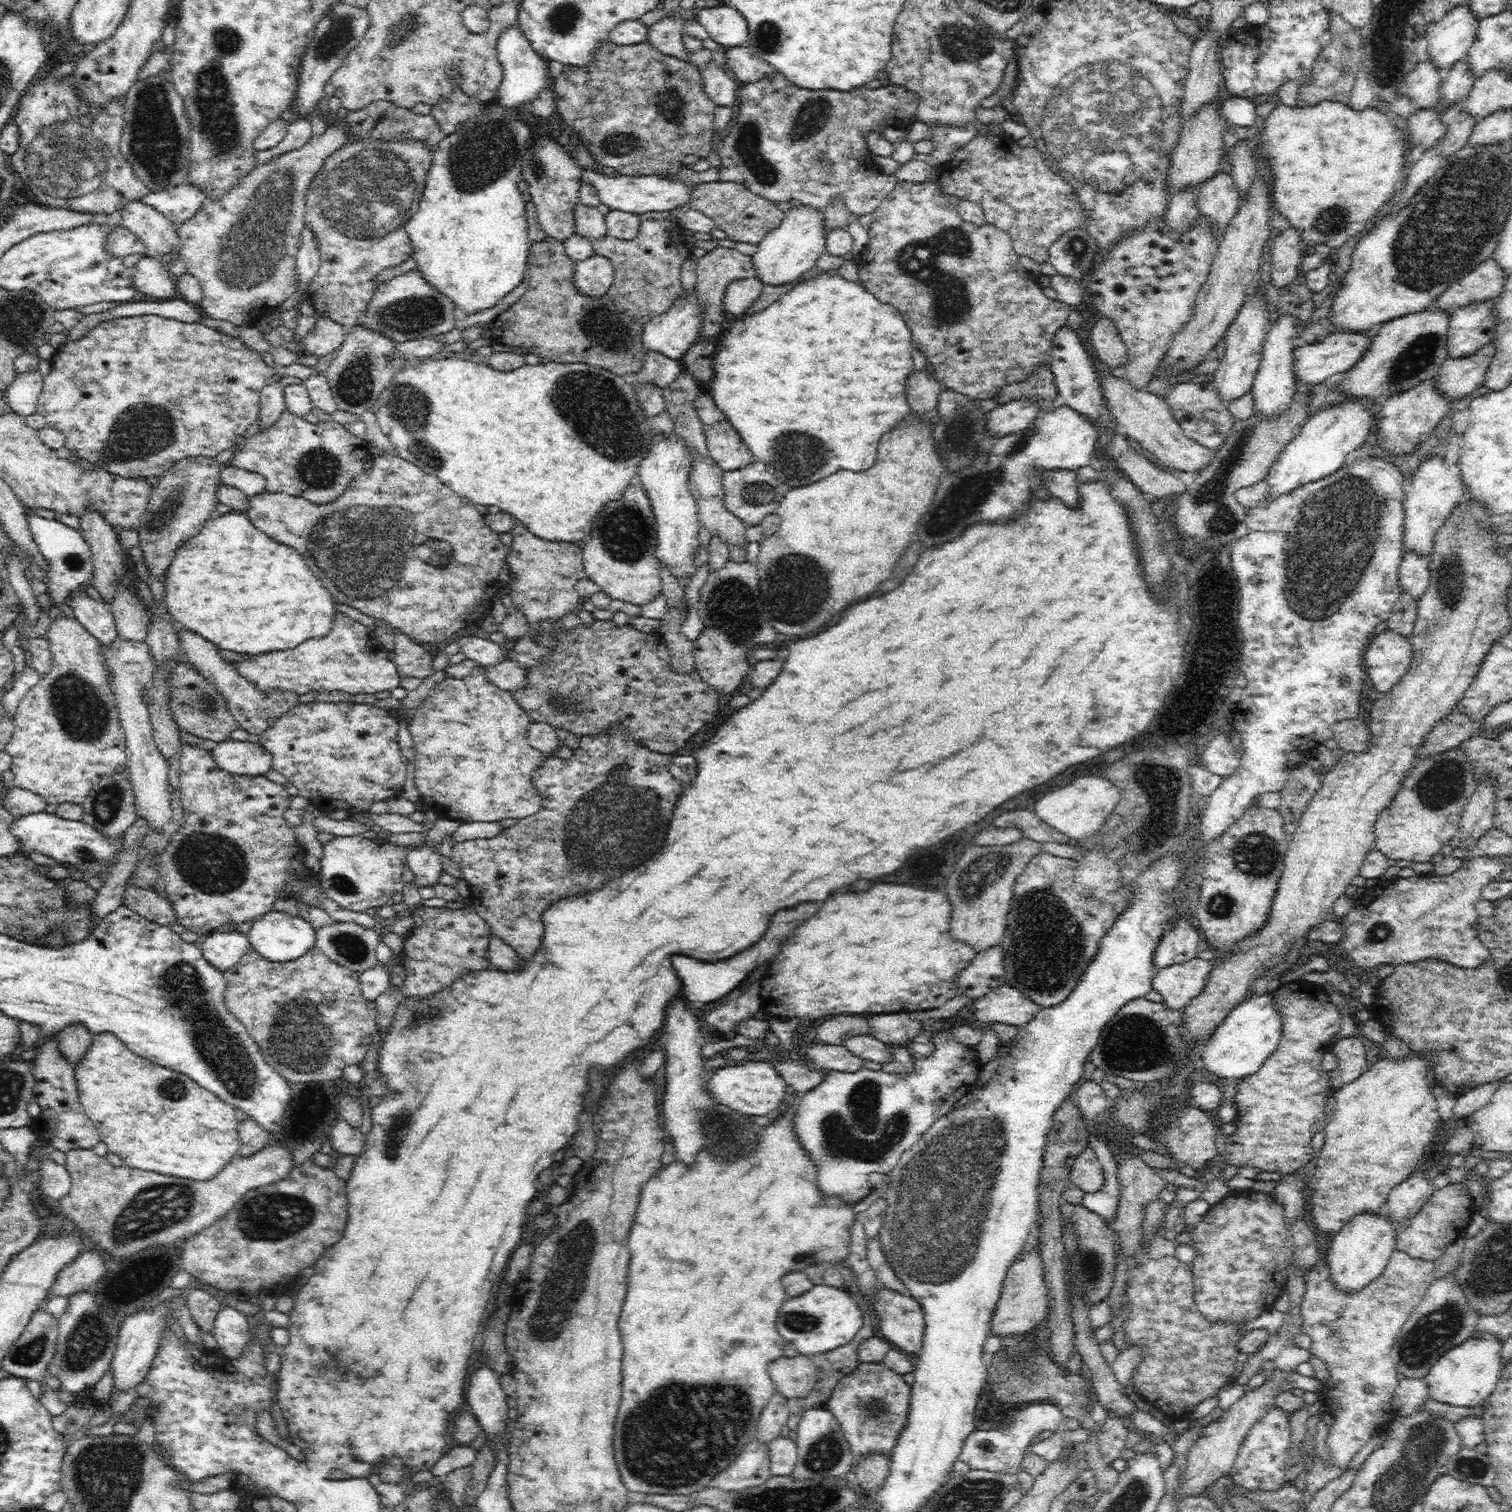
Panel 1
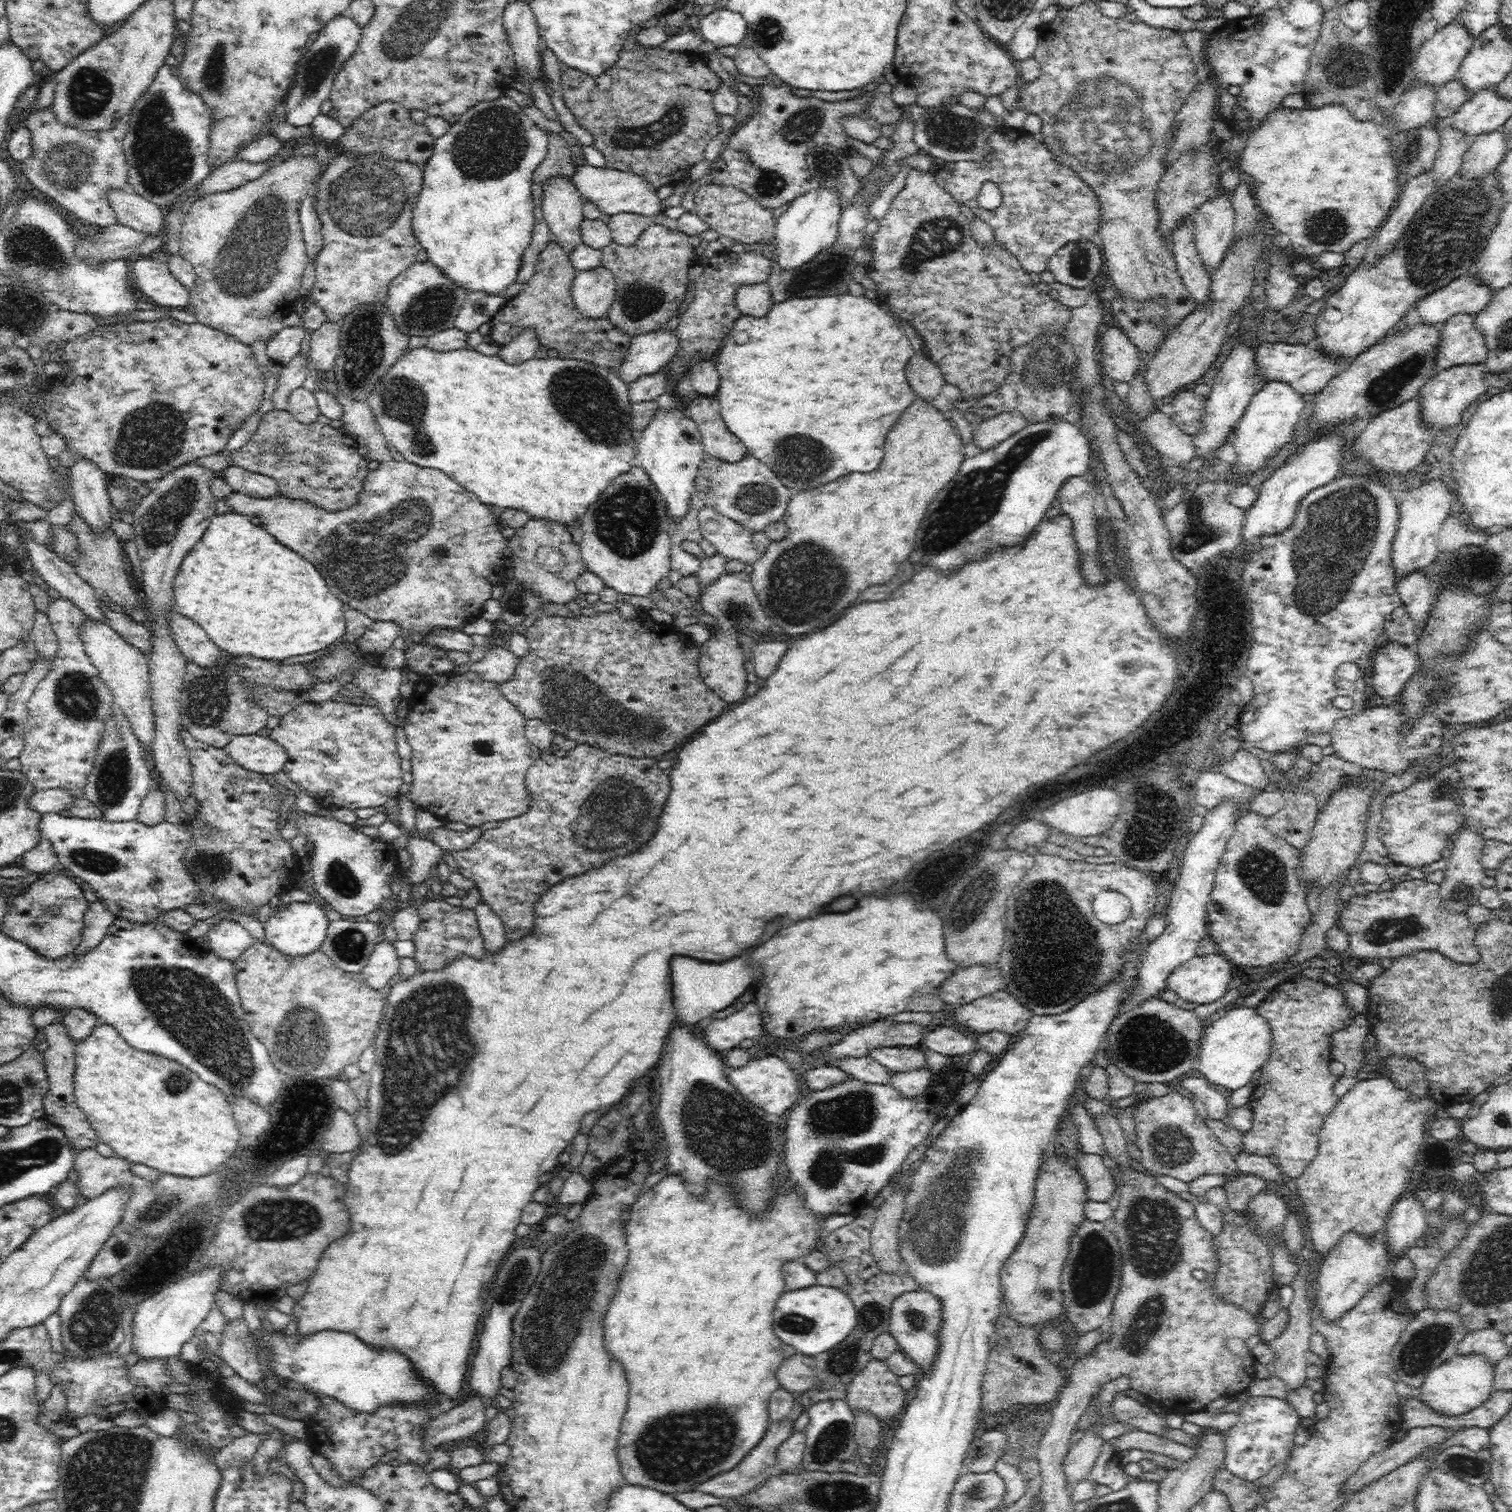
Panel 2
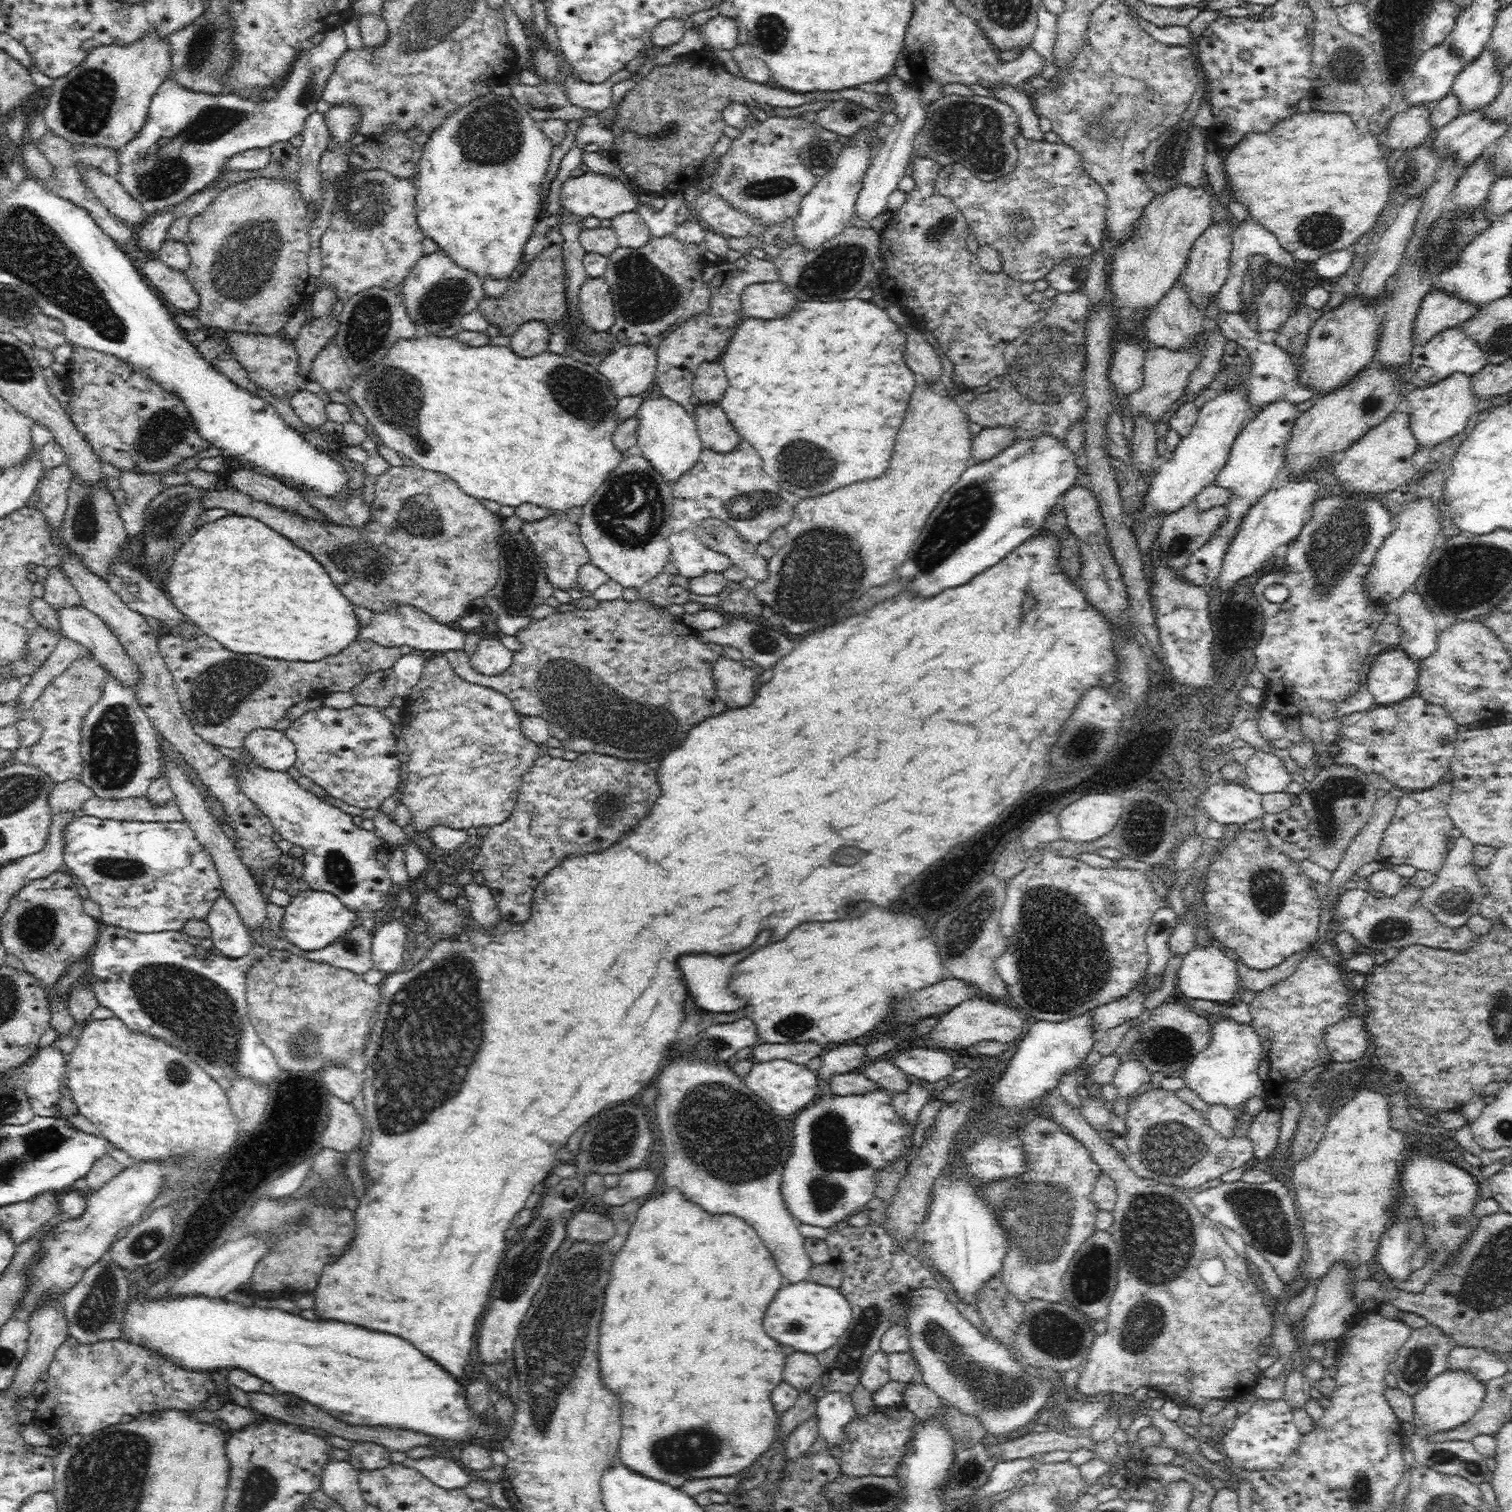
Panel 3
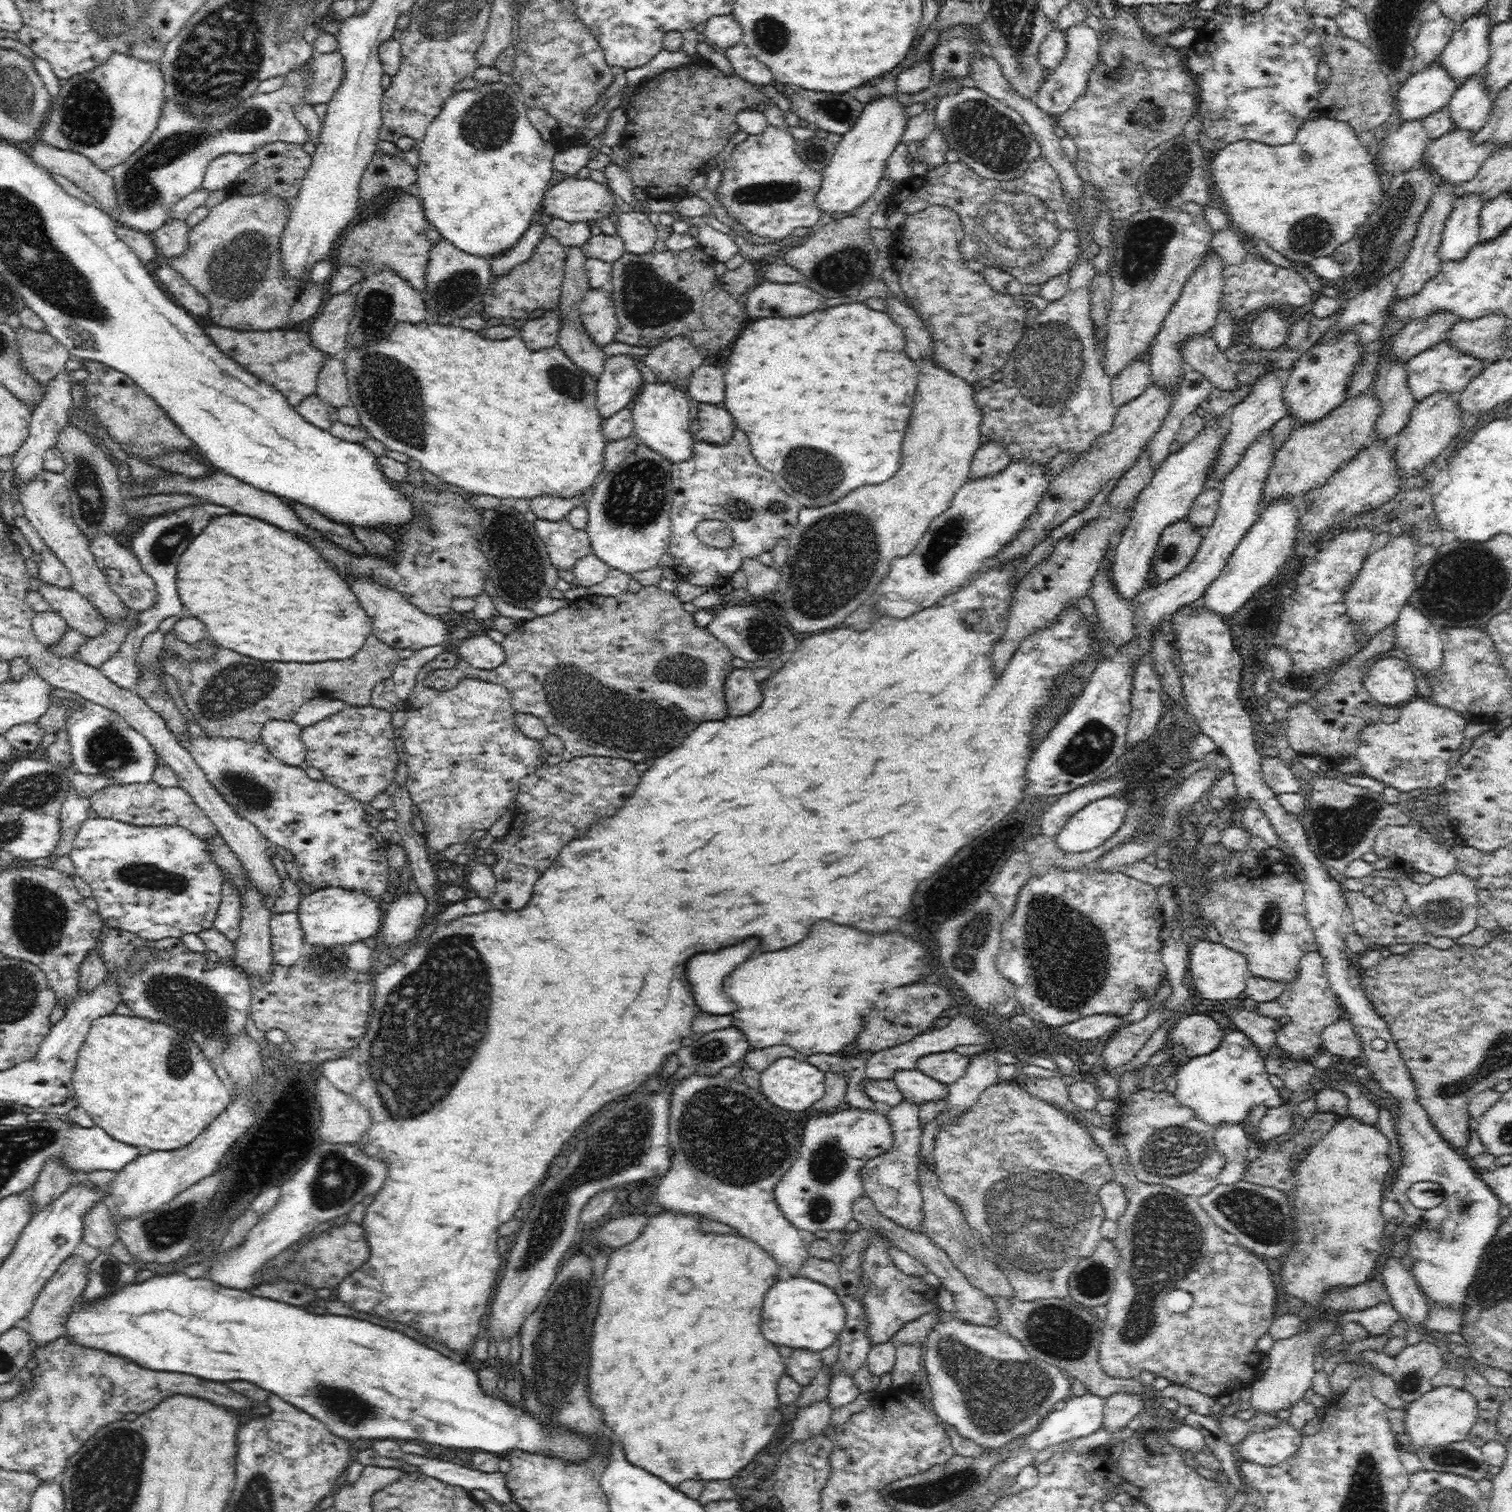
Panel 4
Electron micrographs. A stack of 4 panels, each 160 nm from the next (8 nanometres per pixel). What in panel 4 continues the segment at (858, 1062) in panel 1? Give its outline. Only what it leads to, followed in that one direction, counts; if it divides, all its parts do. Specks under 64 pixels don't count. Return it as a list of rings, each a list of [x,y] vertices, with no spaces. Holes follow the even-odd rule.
[[[918,1069],[896,1070],[890,1079],[902,1092],[903,1099],[916,1105],[941,1099],[945,1101],[948,1096],[947,1085],[932,1079]]]

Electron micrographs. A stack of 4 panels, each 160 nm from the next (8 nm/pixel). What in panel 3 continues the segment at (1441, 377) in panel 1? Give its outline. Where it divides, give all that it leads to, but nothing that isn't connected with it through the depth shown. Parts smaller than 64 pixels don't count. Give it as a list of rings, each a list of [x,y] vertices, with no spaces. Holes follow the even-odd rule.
[[[1450,374],[1440,382],[1430,386],[1415,384],[1406,394],[1410,402],[1409,423],[1412,435],[1416,438],[1419,450],[1436,448],[1437,444],[1462,432],[1472,410],[1476,408],[1478,397],[1474,394],[1473,377],[1469,374]]]

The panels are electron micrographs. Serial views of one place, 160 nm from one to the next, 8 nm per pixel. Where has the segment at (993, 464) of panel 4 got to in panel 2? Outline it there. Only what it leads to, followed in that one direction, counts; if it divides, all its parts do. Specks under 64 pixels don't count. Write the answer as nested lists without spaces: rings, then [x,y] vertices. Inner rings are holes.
[[[1006,410],[976,425],[973,431],[973,443],[982,450],[988,450],[1010,435],[1026,428],[1026,425],[1028,425],[1026,417],[1022,412]]]

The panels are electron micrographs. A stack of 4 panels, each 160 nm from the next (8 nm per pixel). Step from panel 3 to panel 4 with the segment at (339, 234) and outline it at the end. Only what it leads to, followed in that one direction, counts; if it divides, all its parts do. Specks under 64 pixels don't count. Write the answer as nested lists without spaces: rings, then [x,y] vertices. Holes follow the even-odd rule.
[[[393,189],[392,198],[389,198],[388,203],[380,212],[358,224],[352,223],[344,230],[342,236],[334,244],[330,260],[334,268],[340,265],[360,267],[365,274],[364,280],[370,278],[372,274],[382,272],[381,270],[392,269],[413,289],[423,293],[427,288],[426,266],[428,266],[430,250],[433,247],[426,237],[426,228],[429,224],[419,196]]]

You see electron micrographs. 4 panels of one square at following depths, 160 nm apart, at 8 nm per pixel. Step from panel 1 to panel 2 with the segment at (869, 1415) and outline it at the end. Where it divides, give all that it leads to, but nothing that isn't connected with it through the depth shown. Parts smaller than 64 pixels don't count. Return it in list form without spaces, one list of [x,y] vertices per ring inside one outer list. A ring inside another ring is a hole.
[[[872,1359],[865,1367],[854,1375],[853,1382],[846,1388],[846,1405],[850,1405],[852,1412],[856,1414],[859,1410],[870,1411],[874,1417],[885,1426],[893,1429],[894,1418],[900,1412],[902,1406],[907,1404],[912,1392],[903,1391],[898,1383],[898,1375],[894,1374],[886,1363],[886,1360]]]

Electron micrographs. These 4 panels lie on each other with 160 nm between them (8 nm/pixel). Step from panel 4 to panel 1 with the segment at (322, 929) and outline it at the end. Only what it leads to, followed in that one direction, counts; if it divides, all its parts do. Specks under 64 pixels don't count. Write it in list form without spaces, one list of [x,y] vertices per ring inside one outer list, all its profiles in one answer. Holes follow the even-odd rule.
[[[270,911],[254,919],[251,929],[246,933],[251,948],[264,959],[272,962],[291,961],[304,956],[316,944],[315,930],[310,921],[302,916],[292,916],[290,911]]]

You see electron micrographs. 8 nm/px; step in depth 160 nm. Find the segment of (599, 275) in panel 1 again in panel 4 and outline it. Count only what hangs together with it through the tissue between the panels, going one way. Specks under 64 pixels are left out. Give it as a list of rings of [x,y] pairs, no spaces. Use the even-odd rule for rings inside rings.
[[[608,287],[586,291],[580,305],[580,312],[588,334],[598,346],[604,347],[615,341],[619,322]]]

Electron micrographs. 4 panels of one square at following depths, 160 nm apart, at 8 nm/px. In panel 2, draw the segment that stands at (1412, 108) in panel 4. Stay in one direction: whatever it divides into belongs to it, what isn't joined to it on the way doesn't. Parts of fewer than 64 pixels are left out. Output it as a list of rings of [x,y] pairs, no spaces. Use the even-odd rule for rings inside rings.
[[[1459,19],[1438,28],[1432,39],[1425,39],[1418,52],[1413,80],[1437,88],[1457,78],[1474,39]]]

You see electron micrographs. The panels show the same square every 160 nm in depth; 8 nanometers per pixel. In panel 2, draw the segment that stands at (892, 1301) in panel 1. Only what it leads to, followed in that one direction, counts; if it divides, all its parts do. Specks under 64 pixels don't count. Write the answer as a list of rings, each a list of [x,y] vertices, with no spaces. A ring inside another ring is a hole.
[[[924,1289],[904,1292],[894,1298],[892,1308],[890,1308],[890,1322],[888,1330],[892,1333],[894,1339],[902,1352],[918,1365],[923,1372],[930,1372],[936,1352],[938,1352],[938,1334],[942,1328],[942,1301],[938,1301],[936,1295],[925,1291]]]

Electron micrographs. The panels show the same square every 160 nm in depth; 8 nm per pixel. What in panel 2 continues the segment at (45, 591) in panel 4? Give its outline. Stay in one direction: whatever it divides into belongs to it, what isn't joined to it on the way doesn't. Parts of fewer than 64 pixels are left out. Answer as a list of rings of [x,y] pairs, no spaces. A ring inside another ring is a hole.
[[[87,617],[86,622],[82,623],[80,639],[91,664],[99,671],[100,678],[112,692],[114,707],[126,715],[126,719],[132,725],[132,732],[140,740],[140,745],[148,751],[149,762],[152,763],[150,748],[155,739],[155,730],[151,702],[149,658],[130,642],[124,641],[108,623],[99,622],[94,618]]]

